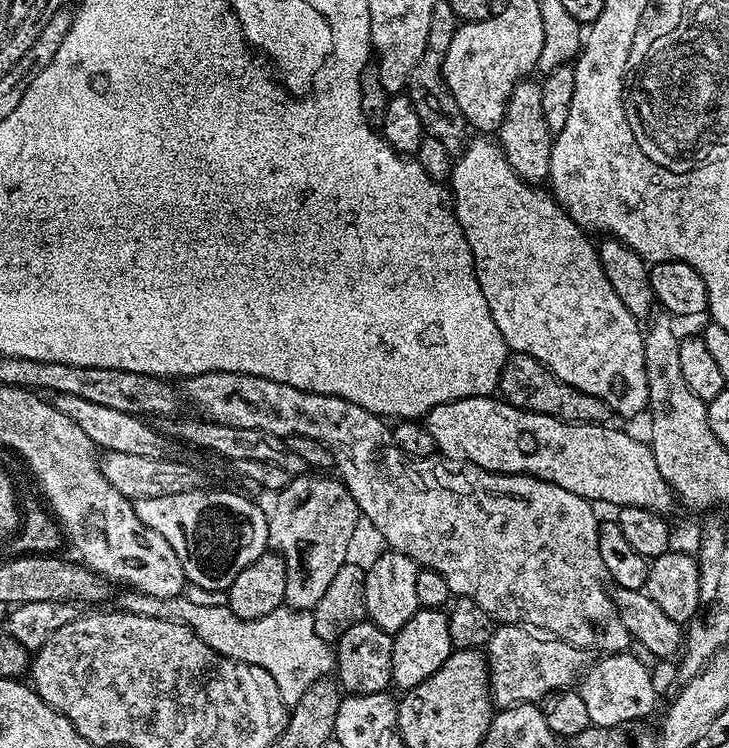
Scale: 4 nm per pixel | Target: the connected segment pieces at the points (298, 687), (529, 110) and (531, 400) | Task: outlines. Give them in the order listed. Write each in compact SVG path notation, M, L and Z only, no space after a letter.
M124 590L117 598L115 607L122 612L138 614L142 618L166 618L190 626L204 642L218 654L231 660L241 660L254 666L262 666L278 684L278 694L285 705L294 706L314 682L325 679L334 668L334 648L314 630L311 611L298 612L295 608L275 608L266 618L243 620L228 608L227 603L199 604L187 600L181 594L174 598L145 596L143 592Z
M535 79L518 81L508 99L506 114L498 129L500 151L506 162L527 184L543 185L550 174L550 154L554 133L546 126L546 114L542 114L542 90Z
M512 352L504 361L504 369L500 375L499 395L516 408L524 408L527 412L537 412L553 416L559 420L569 420L575 424L603 424L610 416L606 402L562 382L542 362L538 362L530 354Z

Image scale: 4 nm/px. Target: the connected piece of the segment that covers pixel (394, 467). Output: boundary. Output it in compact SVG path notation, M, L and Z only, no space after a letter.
M236 372L189 376L183 384L183 395L186 400L188 395L201 417L226 426L246 426L275 436L301 436L322 442L334 458L339 479L360 507L361 517L376 527L391 551L406 554L421 568L442 574L453 597L465 596L478 602L500 624L526 624L529 628L547 630L575 648L593 648L600 652L596 654L629 651L632 635L622 622L609 589L604 589L606 573L602 554L598 554L601 521L596 520L592 509L595 507L578 494L570 494L570 490L562 490L562 486L536 476L488 472L476 464L446 460L439 455L427 456L425 460L407 456L394 446L391 427L381 417L354 406L354 402L346 402L346 398L314 394L270 378Z

